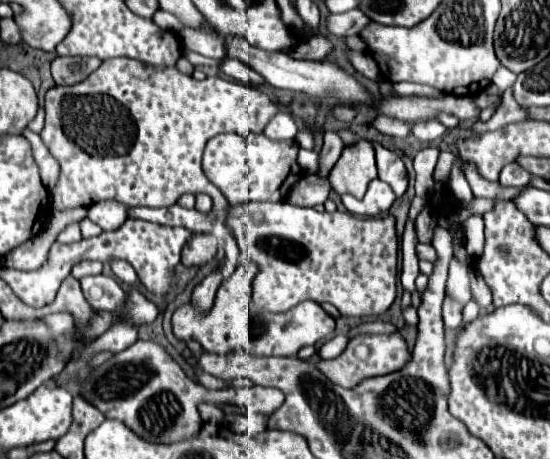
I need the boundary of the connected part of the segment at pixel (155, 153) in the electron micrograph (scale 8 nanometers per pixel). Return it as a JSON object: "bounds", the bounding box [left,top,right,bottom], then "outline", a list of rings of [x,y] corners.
{"bounds":[39,57,279,219],"outline":[[[125,57],[107,59],[85,81],[65,87],[57,85],[45,93],[45,127],[39,137],[61,165],[57,185],[51,191],[53,207],[89,207],[105,199],[123,201],[129,207],[169,207],[175,205],[183,193],[207,193],[213,199],[215,215],[223,219],[229,203],[201,169],[205,143],[221,133],[237,133],[241,137],[263,133],[275,109],[279,109],[279,105],[263,91],[237,81],[221,77],[195,81],[175,67],[155,69]]]}

